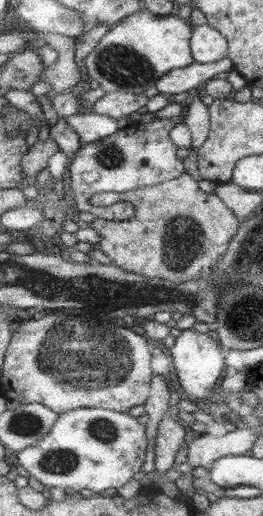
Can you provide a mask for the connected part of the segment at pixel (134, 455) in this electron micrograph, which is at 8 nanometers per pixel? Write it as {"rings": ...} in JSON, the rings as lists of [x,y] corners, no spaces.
{"rings":[[[79,408],[60,414],[51,433],[31,447],[16,453],[17,470],[51,488],[89,489],[94,495],[105,489],[125,487],[147,457],[146,426],[131,414],[105,408]]]}

